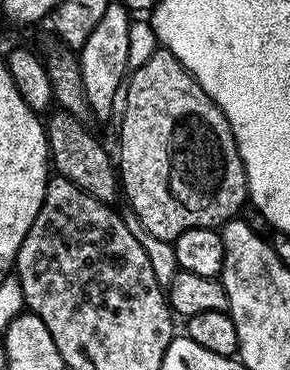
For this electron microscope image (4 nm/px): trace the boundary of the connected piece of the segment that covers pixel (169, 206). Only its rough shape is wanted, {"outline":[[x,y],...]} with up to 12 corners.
{"outline":[[162,47],[130,74],[121,193],[151,237],[249,201],[227,117]]}

